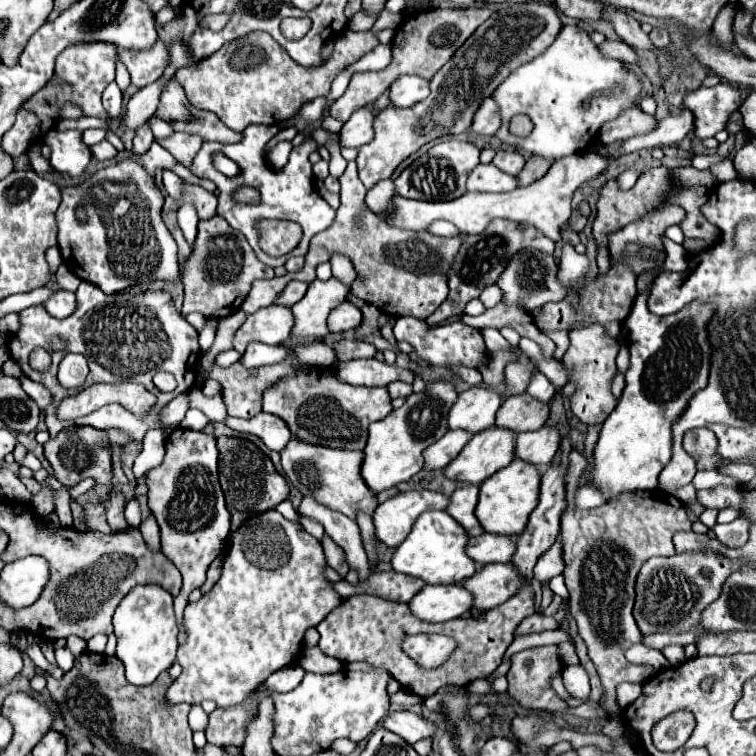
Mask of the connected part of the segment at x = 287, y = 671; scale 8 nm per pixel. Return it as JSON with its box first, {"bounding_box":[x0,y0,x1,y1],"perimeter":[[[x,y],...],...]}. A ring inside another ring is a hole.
{"bounding_box":[264,664,304,692],"perimeter":[[[290,664],[282,670],[276,670],[276,674],[272,674],[264,684],[268,692],[288,692],[294,690],[302,678],[304,678],[304,668],[298,664]]]}

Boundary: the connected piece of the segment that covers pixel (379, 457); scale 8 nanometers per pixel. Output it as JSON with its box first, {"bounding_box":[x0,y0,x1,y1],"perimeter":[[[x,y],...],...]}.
{"bounding_box":[362,378,456,494],"perimeter":[[[442,378],[426,382],[424,392],[410,394],[398,410],[392,410],[390,416],[370,426],[368,444],[364,448],[366,458],[362,464],[362,476],[374,494],[400,482],[408,482],[424,468],[422,452],[426,450],[426,446],[440,440],[444,432],[448,432],[448,412],[454,406],[456,398],[456,386],[450,380]]]}

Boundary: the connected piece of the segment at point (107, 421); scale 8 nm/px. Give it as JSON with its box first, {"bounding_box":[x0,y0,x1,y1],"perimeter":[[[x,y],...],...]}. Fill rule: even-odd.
{"bounding_box":[10,286,200,442],"perimeter":[[[92,286],[92,292],[86,292],[86,304],[82,306],[82,310],[74,310],[74,314],[64,318],[64,320],[52,318],[42,306],[30,306],[30,308],[22,310],[20,320],[22,320],[22,328],[16,334],[16,342],[20,342],[20,348],[18,350],[10,348],[10,354],[22,366],[24,374],[30,380],[44,384],[54,396],[52,406],[46,408],[46,426],[50,436],[56,436],[64,428],[64,422],[56,418],[56,406],[60,404],[60,400],[64,400],[64,397],[75,395],[80,390],[60,388],[60,384],[56,380],[56,370],[58,370],[58,364],[64,358],[64,354],[54,352],[50,368],[46,368],[44,372],[38,372],[38,370],[30,368],[28,358],[22,356],[22,350],[48,348],[48,340],[52,336],[66,336],[68,338],[68,352],[82,354],[88,360],[90,374],[88,374],[88,380],[86,380],[83,388],[90,388],[96,382],[146,382],[146,390],[156,396],[156,404],[150,408],[148,416],[136,416],[118,404],[110,404],[110,406],[102,406],[100,410],[90,413],[90,416],[86,416],[86,418],[74,420],[72,424],[76,424],[76,426],[88,424],[88,426],[98,428],[98,430],[120,428],[120,430],[128,432],[134,440],[140,442],[146,430],[160,428],[158,408],[162,408],[174,396],[188,392],[196,382],[196,362],[198,362],[198,354],[200,354],[198,332],[180,316],[180,312],[174,306],[172,294],[166,290],[144,292],[144,294],[118,292],[118,294],[106,296],[98,286]],[[160,370],[174,374],[177,381],[174,392],[162,394],[154,388],[152,378]]]}

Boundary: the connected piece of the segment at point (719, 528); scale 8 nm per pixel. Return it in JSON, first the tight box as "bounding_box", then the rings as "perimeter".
{"bounding_box":[712,518,748,548],"perimeter":[[[736,518],[730,524],[716,524],[712,532],[716,534],[718,542],[728,548],[740,548],[748,540],[748,524],[742,518]]]}

